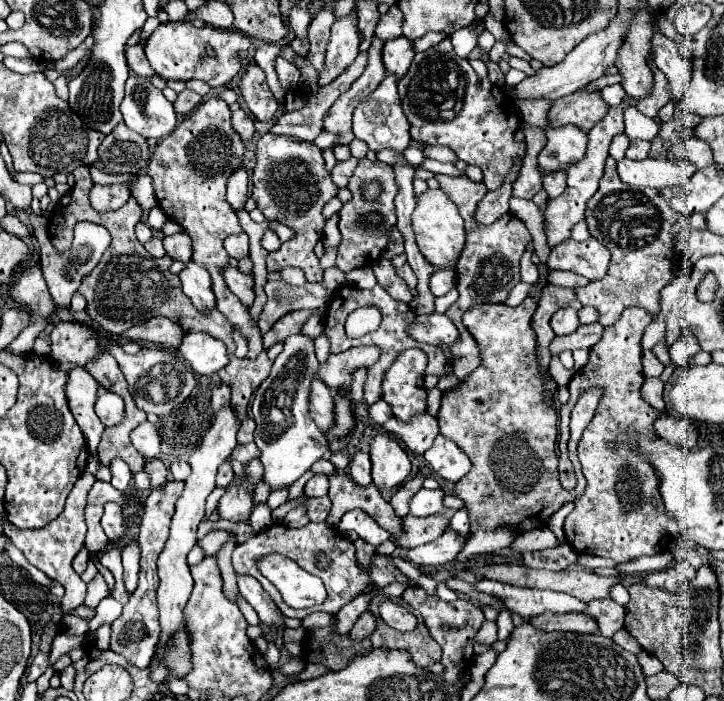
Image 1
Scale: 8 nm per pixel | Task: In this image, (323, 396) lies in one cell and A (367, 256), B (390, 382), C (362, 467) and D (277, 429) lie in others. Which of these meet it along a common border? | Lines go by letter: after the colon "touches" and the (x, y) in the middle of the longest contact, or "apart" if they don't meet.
A: apart
B: apart
C: apart
D: touches (310, 408)

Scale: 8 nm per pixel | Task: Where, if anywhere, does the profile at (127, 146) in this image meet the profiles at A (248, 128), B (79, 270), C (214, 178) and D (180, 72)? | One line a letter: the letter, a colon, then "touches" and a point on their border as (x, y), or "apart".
A: apart
B: apart
C: touches (148, 161)
D: apart

